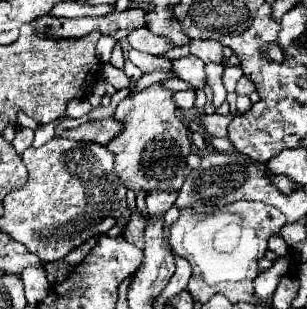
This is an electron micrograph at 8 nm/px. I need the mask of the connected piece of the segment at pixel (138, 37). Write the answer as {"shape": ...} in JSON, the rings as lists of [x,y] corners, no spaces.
{"shape":[[[140,28],[140,30],[132,32],[132,34],[128,36],[128,42],[130,42],[132,48],[136,48],[136,50],[140,50],[140,52],[156,54],[156,56],[160,56],[160,54],[164,54],[164,52],[168,52],[168,50],[174,48],[172,40],[168,40],[166,36],[156,36],[156,34],[150,32],[148,28]]]}

